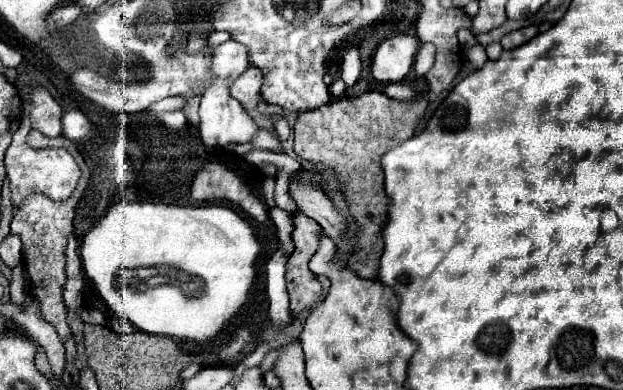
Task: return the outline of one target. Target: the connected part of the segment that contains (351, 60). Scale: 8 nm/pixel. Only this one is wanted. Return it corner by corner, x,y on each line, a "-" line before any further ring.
350,46
346,48
342,57
341,79
344,80
346,88
352,88
358,81
358,76
360,76
360,52
358,48

